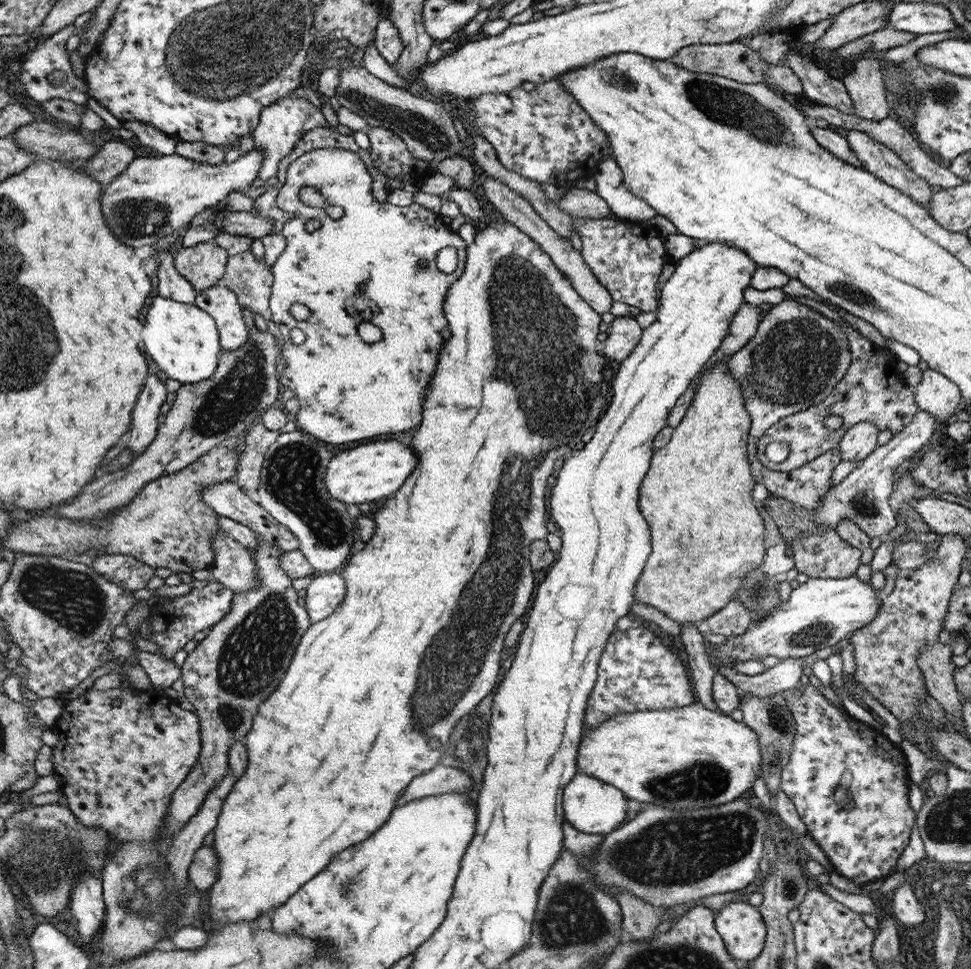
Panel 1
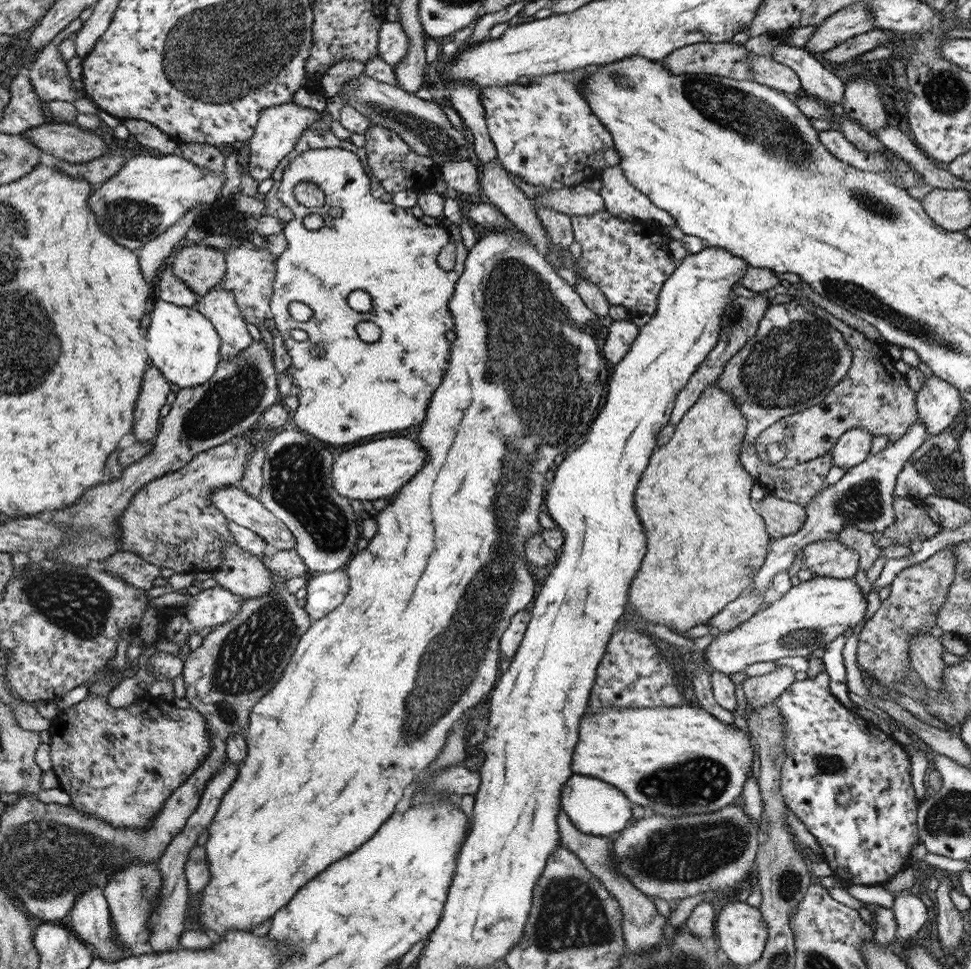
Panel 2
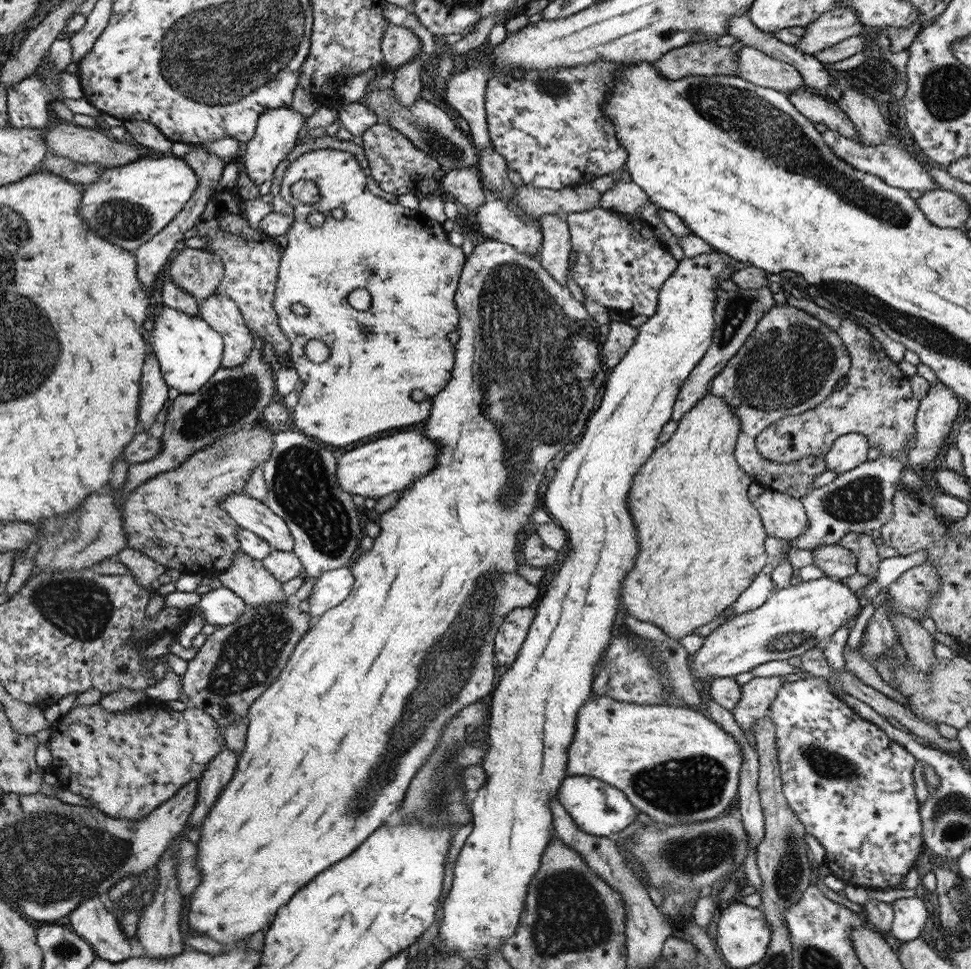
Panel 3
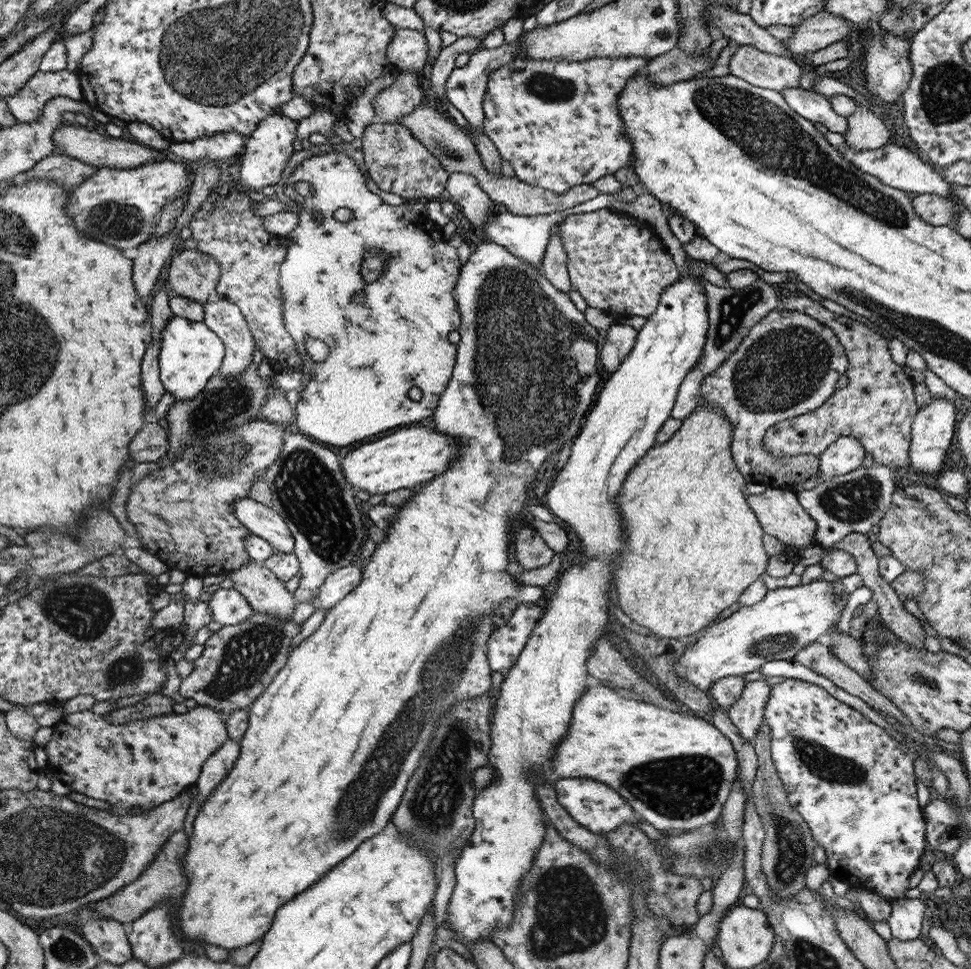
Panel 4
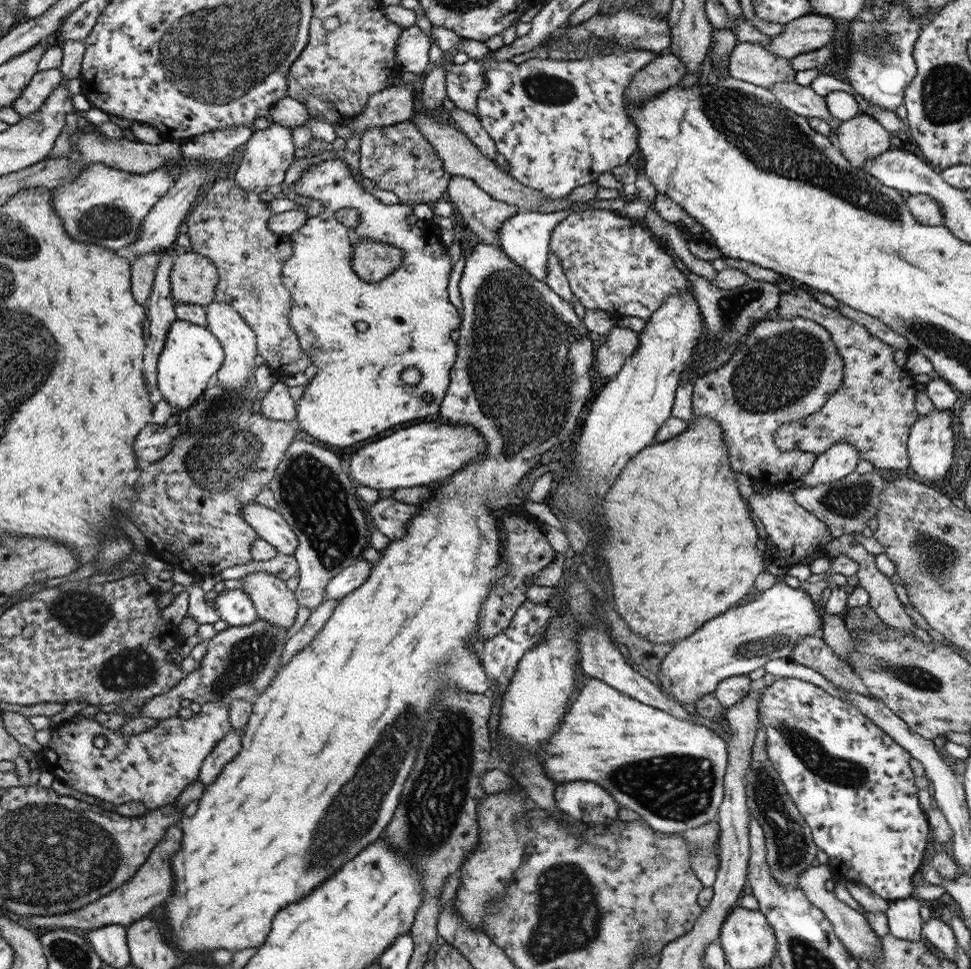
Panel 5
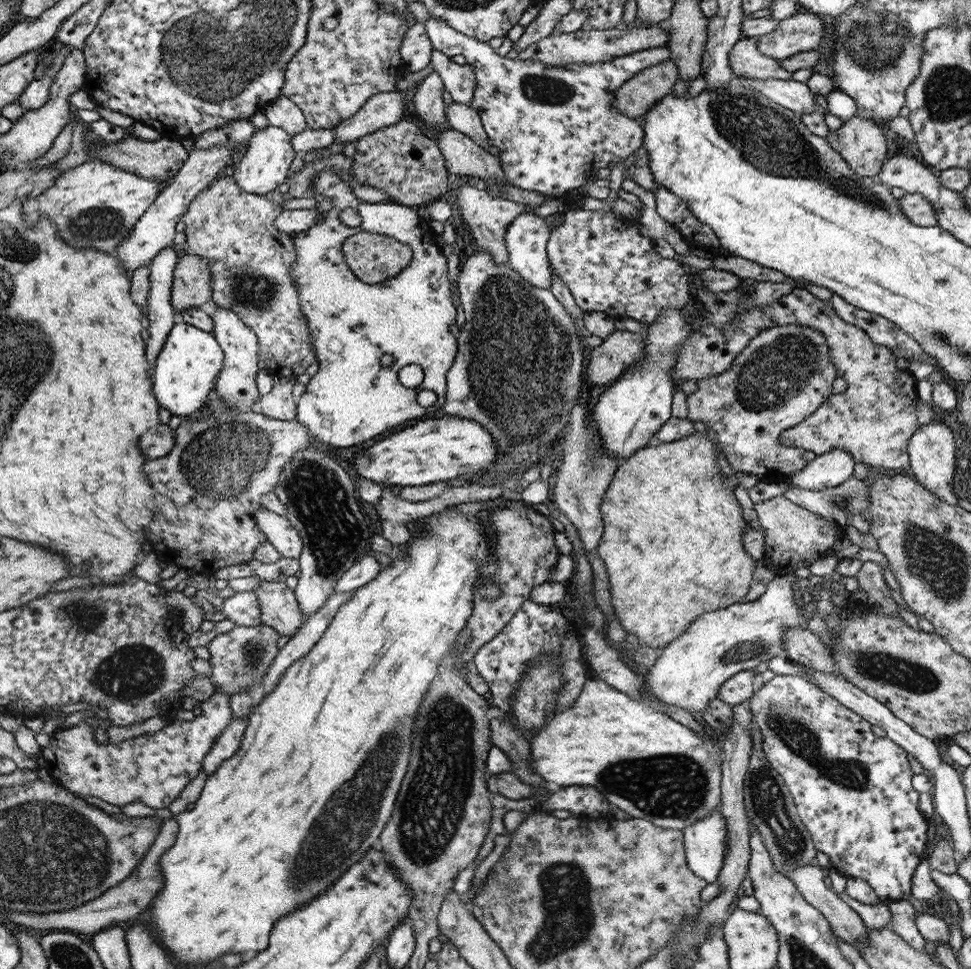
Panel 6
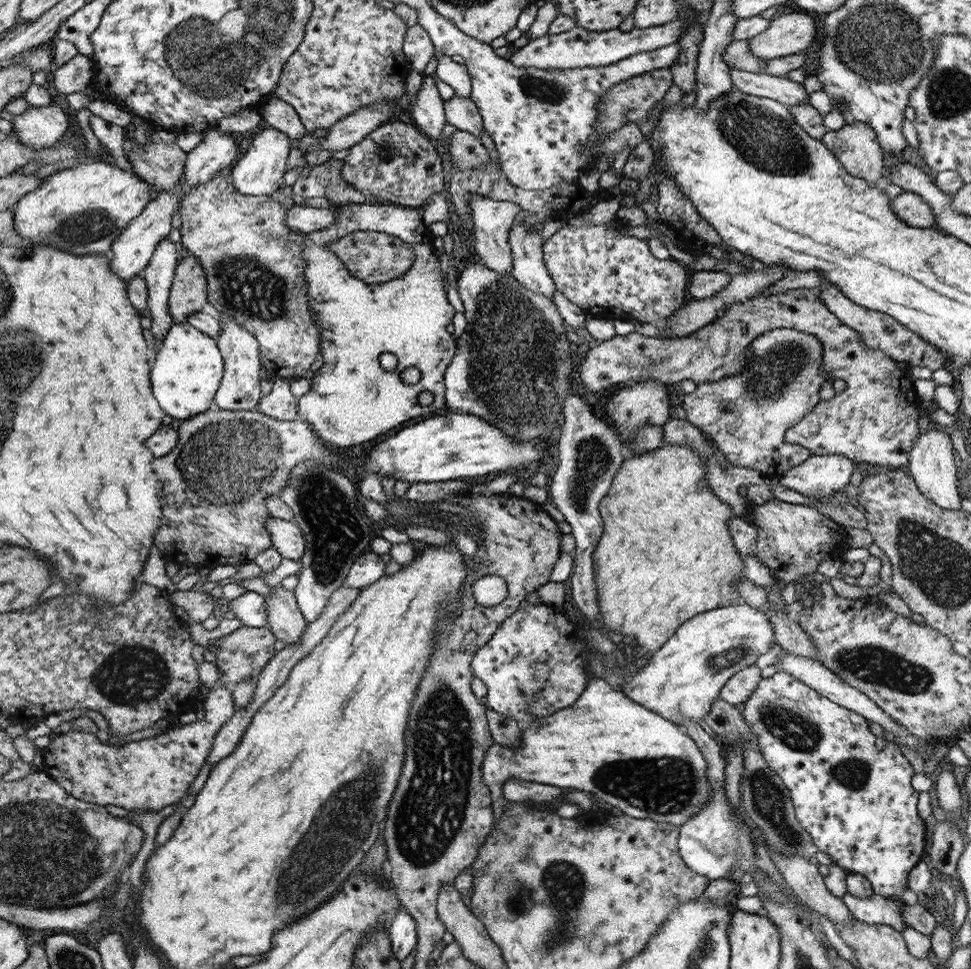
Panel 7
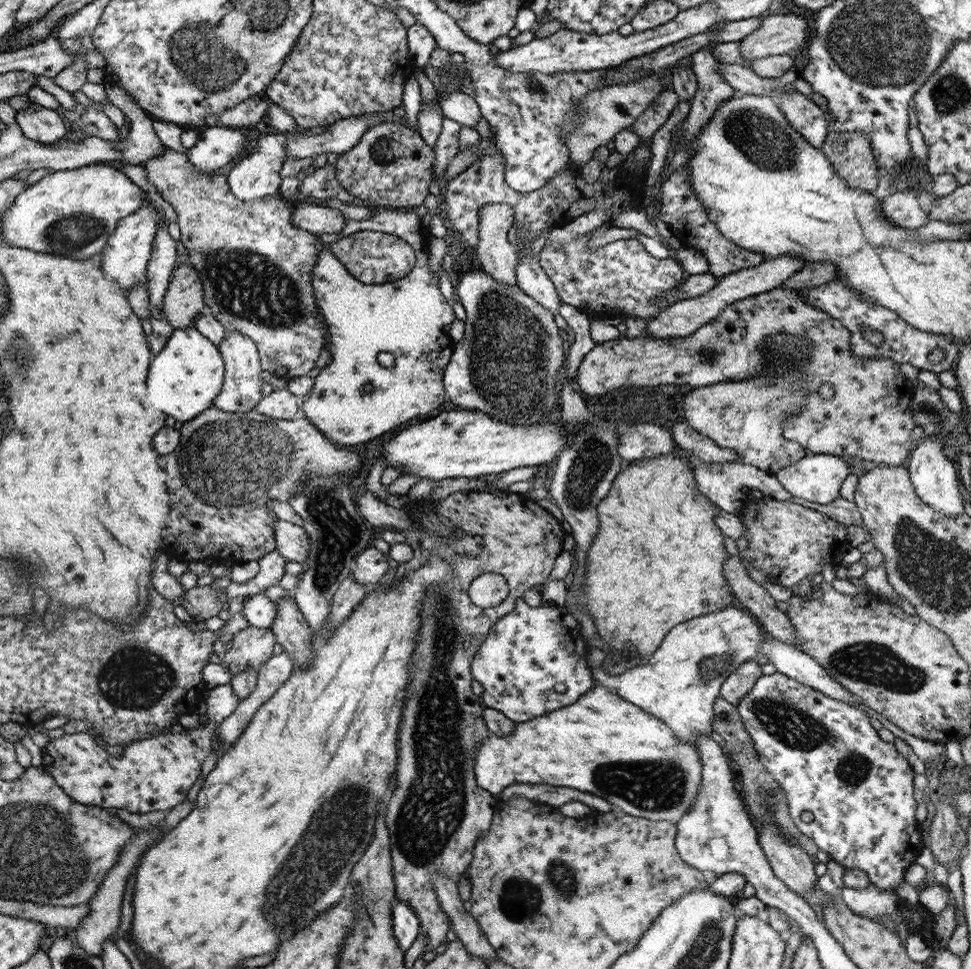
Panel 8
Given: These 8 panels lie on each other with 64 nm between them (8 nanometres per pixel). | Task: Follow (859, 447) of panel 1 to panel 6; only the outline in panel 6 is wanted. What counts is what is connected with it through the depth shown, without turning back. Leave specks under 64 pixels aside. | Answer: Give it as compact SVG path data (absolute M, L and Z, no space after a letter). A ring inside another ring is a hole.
M834 448L826 454L815 455L808 465L784 480L792 487L804 490L824 490L844 484L853 476L856 460L846 450Z

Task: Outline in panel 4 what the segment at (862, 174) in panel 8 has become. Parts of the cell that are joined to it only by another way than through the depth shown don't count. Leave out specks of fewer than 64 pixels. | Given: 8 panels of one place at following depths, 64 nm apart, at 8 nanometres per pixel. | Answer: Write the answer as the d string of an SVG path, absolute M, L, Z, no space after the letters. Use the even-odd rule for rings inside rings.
M856 102L856 110L847 118L848 129L843 134L854 152L878 150L890 143L890 131L874 111Z

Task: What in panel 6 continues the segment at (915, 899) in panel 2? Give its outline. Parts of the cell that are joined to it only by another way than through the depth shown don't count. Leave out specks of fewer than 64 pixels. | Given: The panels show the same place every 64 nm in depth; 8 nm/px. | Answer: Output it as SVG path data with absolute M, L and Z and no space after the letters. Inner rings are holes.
M907 899L890 900L888 907L892 911L892 922L889 928L894 929L914 950L925 950L926 939L920 934L914 922L916 909L911 902Z

